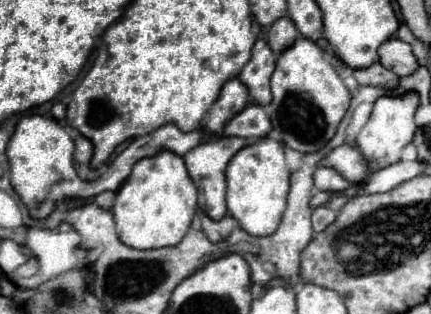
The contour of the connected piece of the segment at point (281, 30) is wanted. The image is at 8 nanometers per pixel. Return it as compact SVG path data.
M288 17L278 19L270 29L268 29L268 45L270 49L280 55L284 49L288 49L290 45L294 45L294 41L298 39L298 31L294 27L294 23Z

